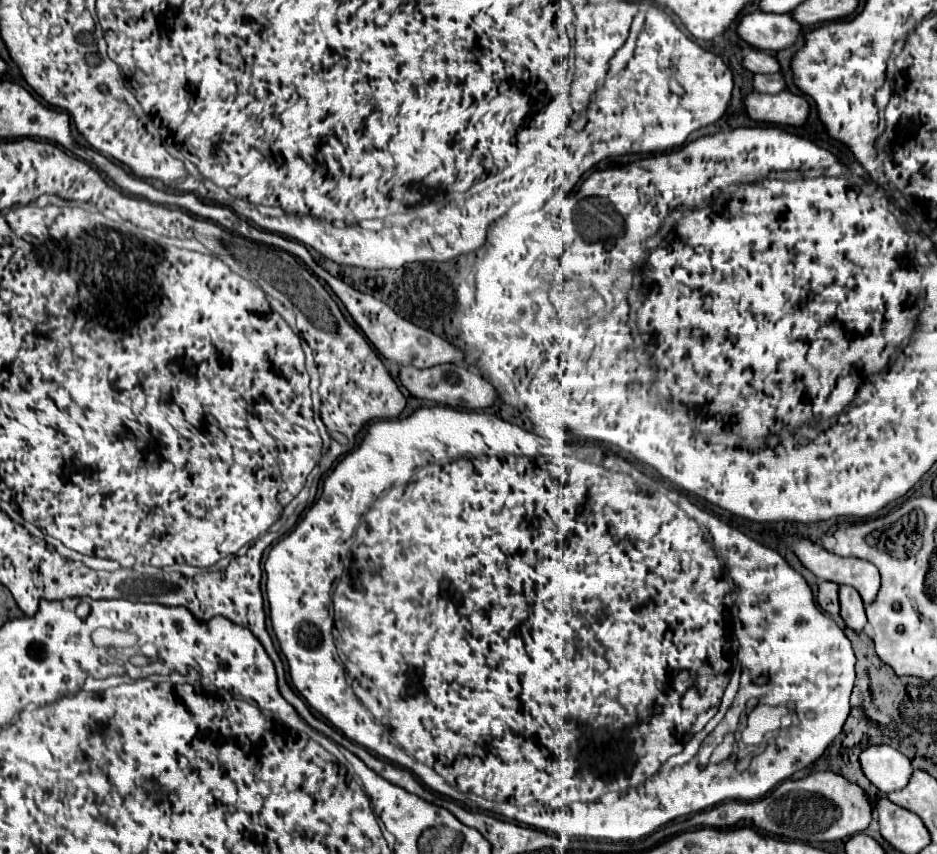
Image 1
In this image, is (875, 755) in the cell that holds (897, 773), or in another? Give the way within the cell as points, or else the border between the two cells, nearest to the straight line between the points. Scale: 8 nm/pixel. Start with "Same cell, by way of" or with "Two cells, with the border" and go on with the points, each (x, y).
Same cell, by way of (884, 768)

